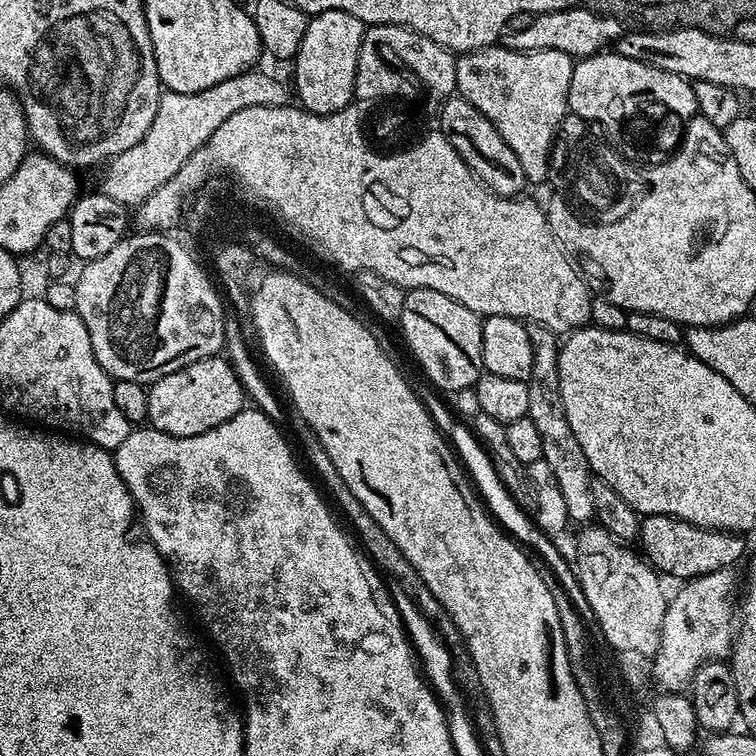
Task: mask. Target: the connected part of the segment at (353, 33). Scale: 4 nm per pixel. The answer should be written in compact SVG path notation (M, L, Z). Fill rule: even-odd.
M326 10L325 12L317 12L311 17L306 26L306 38L302 38L302 46L298 50L298 54L294 57L294 65L296 64L296 92L294 88L294 96L298 99L299 107L305 112L313 112L319 116L329 116L338 110L345 108L347 104L353 103L355 97L355 76L359 66L360 48L362 46L366 25L358 18L354 18L354 14L346 14L342 10Z

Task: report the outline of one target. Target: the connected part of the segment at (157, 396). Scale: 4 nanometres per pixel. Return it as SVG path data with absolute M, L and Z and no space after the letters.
M217 354L202 358L182 370L174 370L174 374L166 374L154 381L148 388L147 423L171 436L190 438L214 426L222 426L222 422L234 418L234 414L238 414L244 407L246 407L246 395L238 374L232 368L229 359Z

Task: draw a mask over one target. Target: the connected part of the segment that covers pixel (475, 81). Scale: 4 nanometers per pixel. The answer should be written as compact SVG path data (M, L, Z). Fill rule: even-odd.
M493 46L479 48L477 52L465 52L456 56L457 82L456 92L474 106L502 134L502 142L514 150L518 163L522 166L522 174L529 185L540 184L550 176L552 167L552 145L556 142L556 132L560 128L562 118L568 111L568 87L572 77L574 58L562 50L547 48L537 52L519 52L516 48Z

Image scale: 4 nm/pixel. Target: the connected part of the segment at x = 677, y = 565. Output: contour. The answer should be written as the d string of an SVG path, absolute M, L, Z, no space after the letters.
M654 514L641 519L638 545L641 546L639 549L643 559L647 560L657 573L665 577L673 576L676 582L687 582L714 570L739 565L739 560L745 559L744 540L743 535L735 532L722 532L719 528L699 528L696 524L673 516Z

